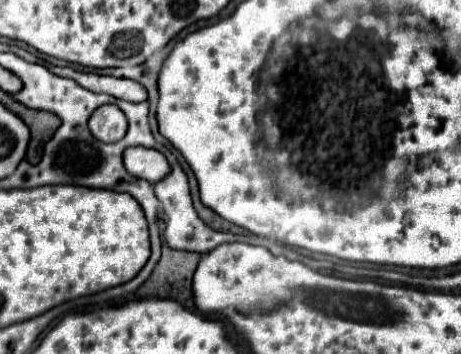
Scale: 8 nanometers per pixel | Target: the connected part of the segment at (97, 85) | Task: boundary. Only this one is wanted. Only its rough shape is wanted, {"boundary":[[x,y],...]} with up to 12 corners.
{"boundary":[[59,68],[57,76],[71,78],[93,92],[143,102],[147,90],[135,80]]}

